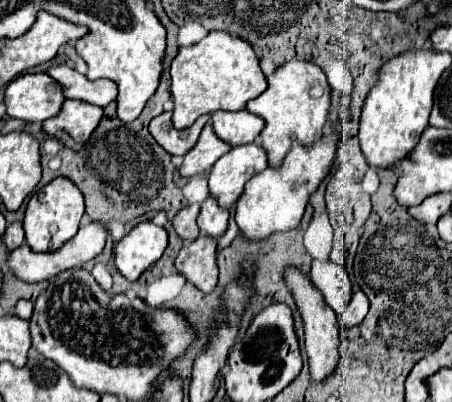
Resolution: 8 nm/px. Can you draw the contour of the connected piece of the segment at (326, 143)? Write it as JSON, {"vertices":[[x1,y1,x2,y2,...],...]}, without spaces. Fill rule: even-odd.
{"vertices":[[330,134,326,140,320,138,318,142,314,142,314,146,308,148,294,142,290,156,286,156,286,162,278,170,268,166,264,172,250,178,240,200,236,202,236,224,240,228,240,234,246,240,264,240,274,232,294,230,300,224,308,196,318,188,322,178,328,174,334,154,336,154,334,134]]}

